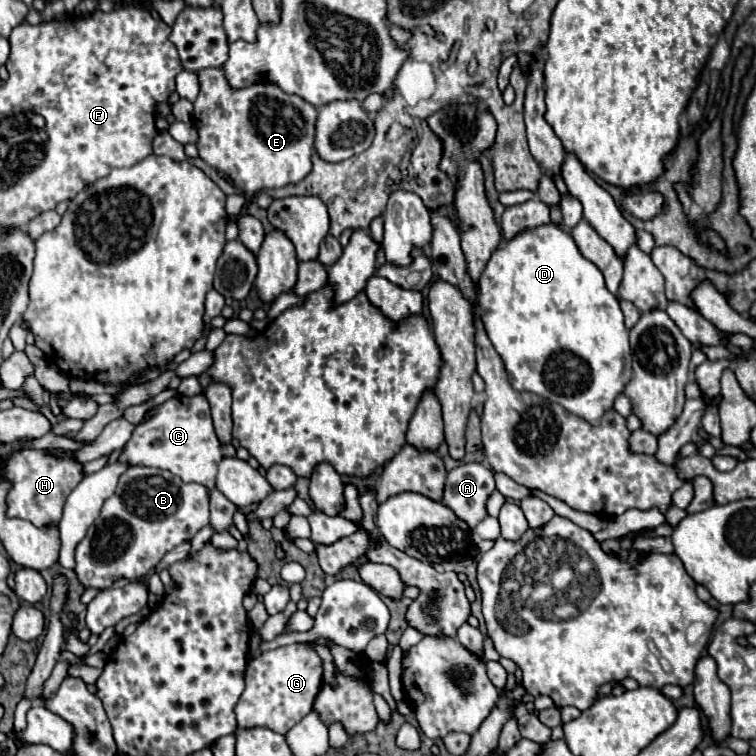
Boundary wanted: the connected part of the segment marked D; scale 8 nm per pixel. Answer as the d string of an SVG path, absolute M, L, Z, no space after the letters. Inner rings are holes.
M541 225L527 229L497 247L479 279L479 305L485 331L501 355L515 391L529 391L563 405L569 413L597 425L603 413L613 409L613 401L623 393L631 379L631 347L629 331L623 325L619 299L605 287L601 271L581 257L573 237L557 225ZM567 351L579 359L573 371L573 381L547 379L545 369L555 353Z

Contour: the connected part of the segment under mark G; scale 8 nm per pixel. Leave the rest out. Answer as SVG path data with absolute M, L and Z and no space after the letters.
M305 643L285 645L271 651L263 651L259 657L253 657L245 671L245 691L239 697L239 703L235 705L235 717L239 729L251 729L251 727L267 727L275 733L285 735L293 725L297 725L313 707L313 697L317 695L317 689L323 681L323 667L321 657L309 649Z

